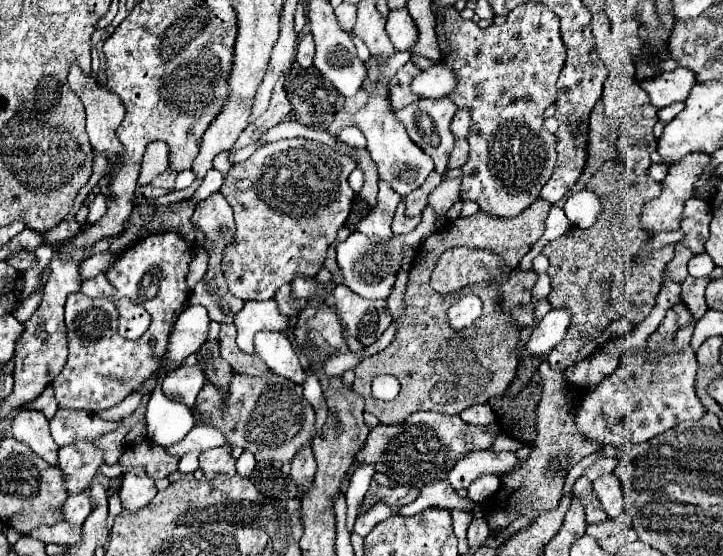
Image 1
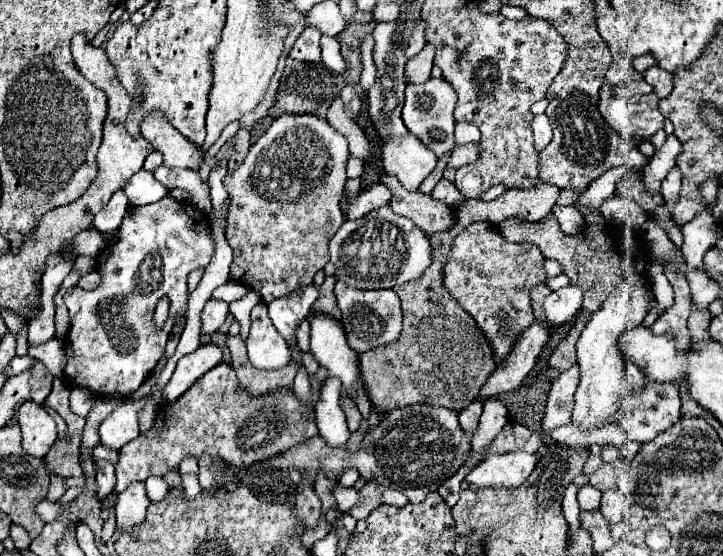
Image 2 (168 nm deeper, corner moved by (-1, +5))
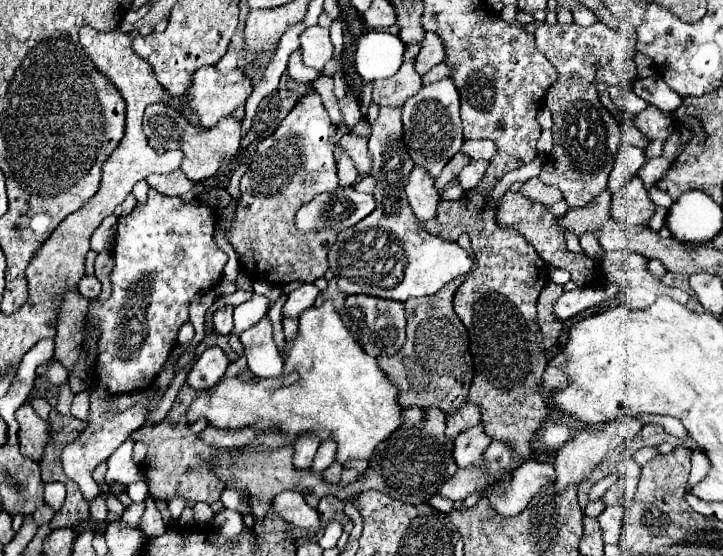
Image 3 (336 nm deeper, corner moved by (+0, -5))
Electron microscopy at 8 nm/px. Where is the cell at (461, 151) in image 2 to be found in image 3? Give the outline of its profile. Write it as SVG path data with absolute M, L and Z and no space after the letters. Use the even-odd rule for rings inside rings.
M472 160L472 162L464 168L464 172L458 174L460 186L462 186L464 190L476 188L476 186L482 182L482 178L484 178L486 168L488 168L488 162L484 162L484 160Z

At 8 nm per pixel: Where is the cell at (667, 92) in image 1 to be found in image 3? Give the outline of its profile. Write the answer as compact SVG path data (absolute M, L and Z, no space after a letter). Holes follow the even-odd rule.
M662 76L638 78L634 84L634 92L660 110L676 110L682 104L682 96L678 92L672 92Z

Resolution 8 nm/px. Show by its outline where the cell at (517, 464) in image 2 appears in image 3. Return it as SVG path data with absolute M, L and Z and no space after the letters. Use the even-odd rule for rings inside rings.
M528 460L512 472L512 482L508 484L506 490L500 490L500 488L498 488L498 492L496 492L496 488L488 490L486 498L490 500L492 508L498 514L516 516L530 504L530 500L536 496L536 492L542 486L546 486L554 480L556 480L554 464Z

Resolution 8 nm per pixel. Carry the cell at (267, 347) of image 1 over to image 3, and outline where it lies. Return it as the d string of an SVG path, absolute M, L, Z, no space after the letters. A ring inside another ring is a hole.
M268 318L260 320L250 330L240 334L244 346L244 356L248 358L248 368L258 378L280 376L284 370L284 360L272 340L272 324Z

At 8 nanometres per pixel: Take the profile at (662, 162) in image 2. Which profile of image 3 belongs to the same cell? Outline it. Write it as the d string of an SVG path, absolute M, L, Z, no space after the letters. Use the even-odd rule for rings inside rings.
M638 176L630 178L624 188L620 188L616 194L612 194L612 204L610 204L610 218L614 222L626 222L626 218L630 220L630 224L644 224L644 222L650 222L650 216L654 212L654 202L648 198L646 194L646 188L642 184L642 180Z

